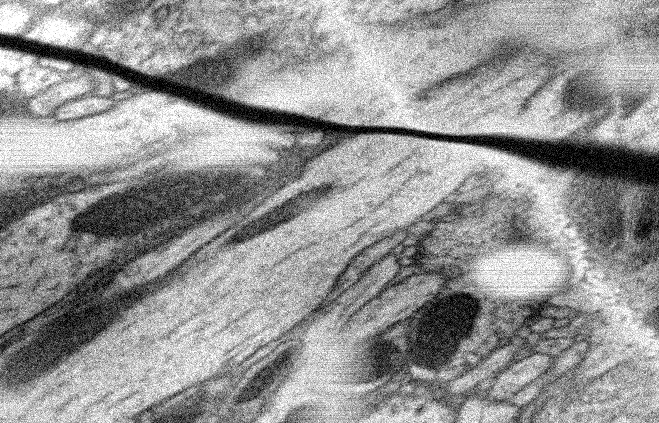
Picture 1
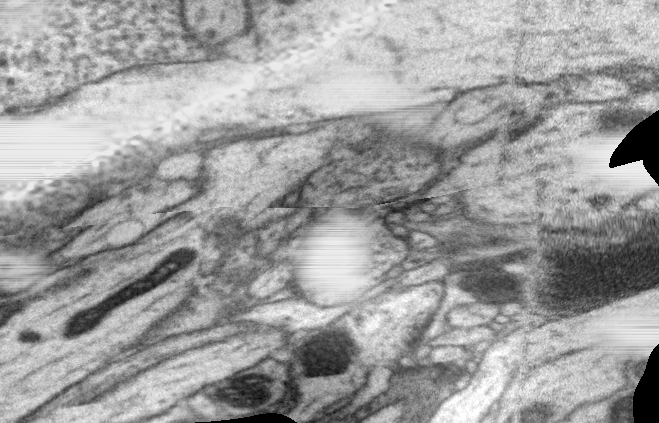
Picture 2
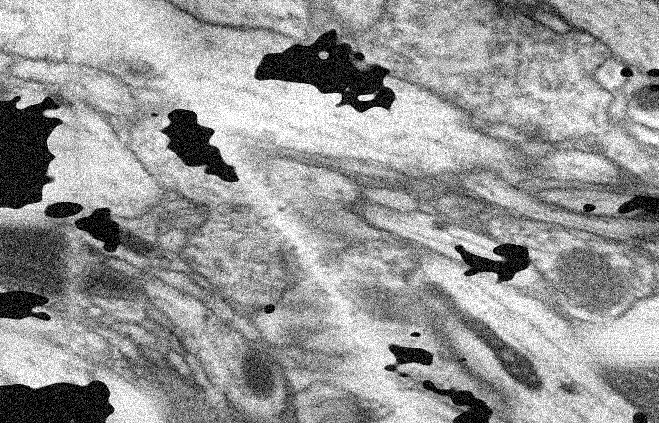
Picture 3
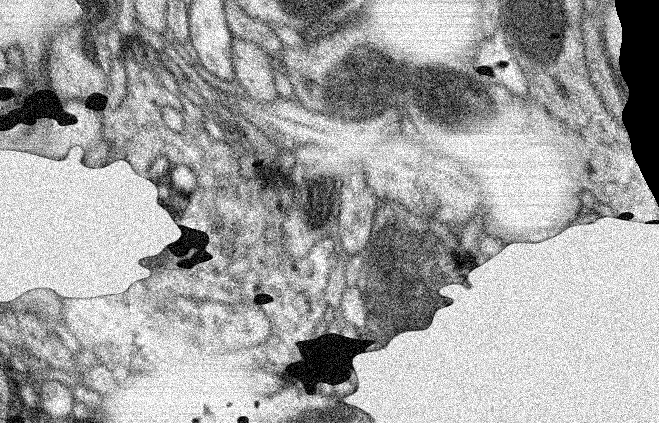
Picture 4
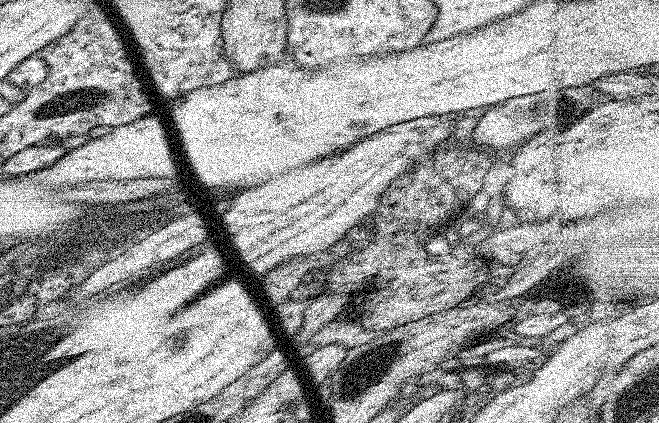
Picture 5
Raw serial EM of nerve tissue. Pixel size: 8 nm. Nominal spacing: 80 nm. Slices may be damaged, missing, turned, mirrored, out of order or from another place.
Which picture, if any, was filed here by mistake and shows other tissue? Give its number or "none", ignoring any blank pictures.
4

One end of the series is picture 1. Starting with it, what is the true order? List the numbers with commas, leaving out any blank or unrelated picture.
1, 5, 2, 3

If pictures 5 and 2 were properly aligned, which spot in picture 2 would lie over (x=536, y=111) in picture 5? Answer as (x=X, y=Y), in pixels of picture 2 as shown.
(x=490, y=114)

